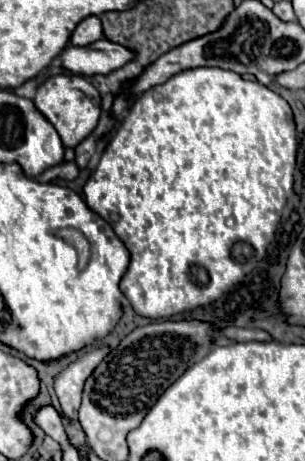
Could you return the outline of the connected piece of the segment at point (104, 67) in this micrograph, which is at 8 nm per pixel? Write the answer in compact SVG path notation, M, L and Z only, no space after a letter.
M103 38L89 46L65 46L61 52L61 66L79 76L95 76L113 72L127 64L131 58L131 50Z

